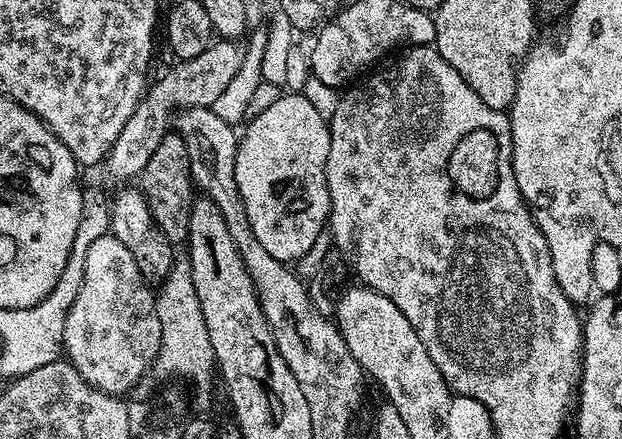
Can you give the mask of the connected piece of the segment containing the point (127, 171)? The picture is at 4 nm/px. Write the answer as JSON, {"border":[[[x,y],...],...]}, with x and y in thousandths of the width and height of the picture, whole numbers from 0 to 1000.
{"border":[[[346,89],[341,91],[330,116],[323,116],[323,125],[283,137],[280,141],[283,148],[251,194],[248,187],[236,210],[230,214],[230,223],[223,228],[220,244],[214,253],[214,262],[207,262],[207,280],[201,280],[201,289],[195,289],[195,308],[188,308],[182,335],[172,346],[169,360],[170,392],[177,401],[180,394],[185,403],[222,405],[230,396],[233,371],[240,371],[240,362],[246,362],[246,344],[252,344],[254,330],[259,328],[259,317],[265,317],[277,292],[278,269],[283,264],[285,253],[302,248],[304,244],[323,244],[325,239],[341,244],[347,228],[354,223],[355,207],[373,187],[376,171],[386,159],[391,123],[392,105],[389,100]]]}

